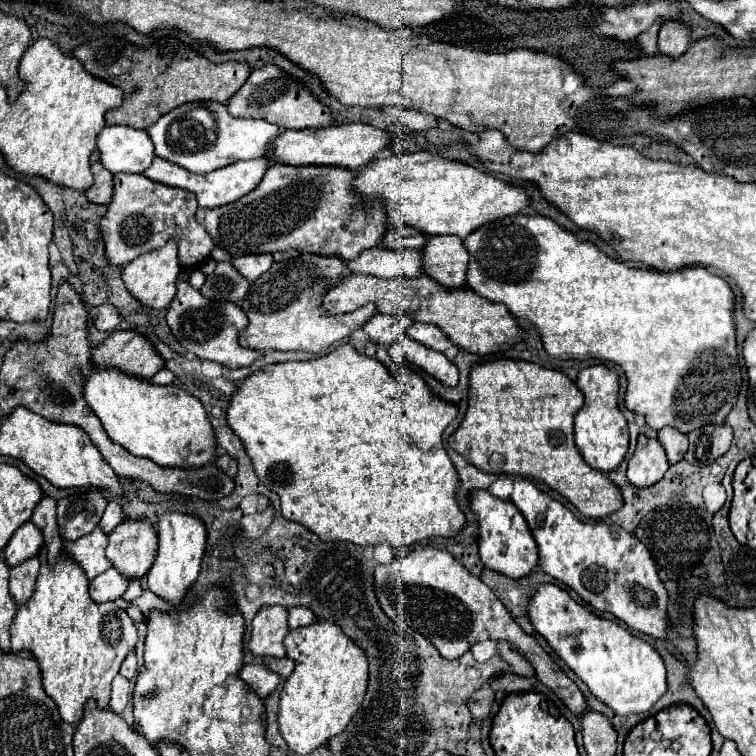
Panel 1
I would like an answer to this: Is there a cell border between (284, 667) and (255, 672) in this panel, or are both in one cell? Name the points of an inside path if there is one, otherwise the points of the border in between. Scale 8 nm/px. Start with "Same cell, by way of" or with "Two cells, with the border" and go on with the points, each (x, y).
Two cells, with the border (260, 660), (264, 665), (267, 665), (272, 671), (275, 671), (283, 680)

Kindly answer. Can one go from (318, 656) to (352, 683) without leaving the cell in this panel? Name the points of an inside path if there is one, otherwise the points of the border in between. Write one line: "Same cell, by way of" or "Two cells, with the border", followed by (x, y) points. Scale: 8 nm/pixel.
Same cell, by way of (351, 680)

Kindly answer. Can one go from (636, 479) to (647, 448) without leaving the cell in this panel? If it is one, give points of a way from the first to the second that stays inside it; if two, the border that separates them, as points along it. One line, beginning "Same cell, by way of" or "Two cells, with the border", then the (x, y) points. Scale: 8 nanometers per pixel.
Same cell, by way of (644, 464)

